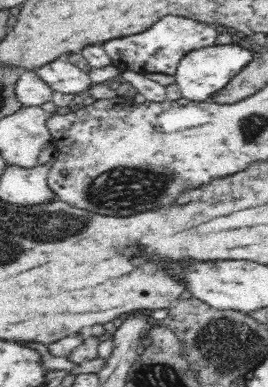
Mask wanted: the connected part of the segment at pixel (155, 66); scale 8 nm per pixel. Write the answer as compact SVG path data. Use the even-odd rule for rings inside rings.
M166 16L166 18L162 17L144 32L110 40L102 47L112 59L113 66L121 72L132 71L143 75L147 73L174 75L182 58L188 56L192 51L214 47L216 36L218 36L216 25L180 16Z

